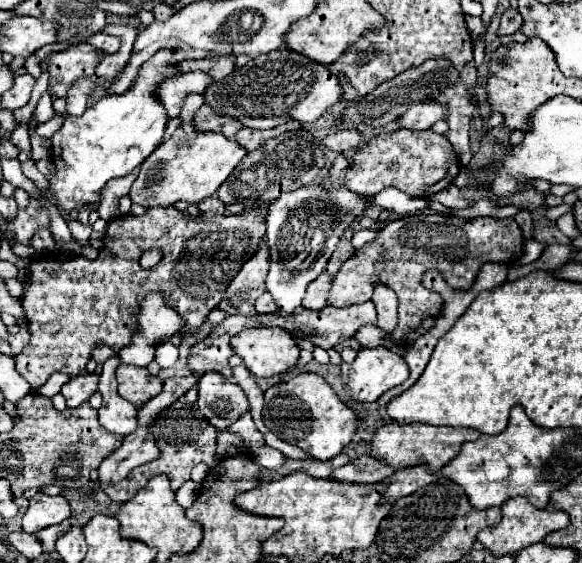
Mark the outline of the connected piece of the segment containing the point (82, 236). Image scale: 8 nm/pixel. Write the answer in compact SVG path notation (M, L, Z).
M65 215L65 221L67 221L67 225L69 225L69 229L71 229L71 235L77 239L77 243L81 243L81 245L85 245L87 241L89 241L89 235L91 235L91 231L93 231L93 227L87 223L81 223L79 219L73 219L71 215Z

